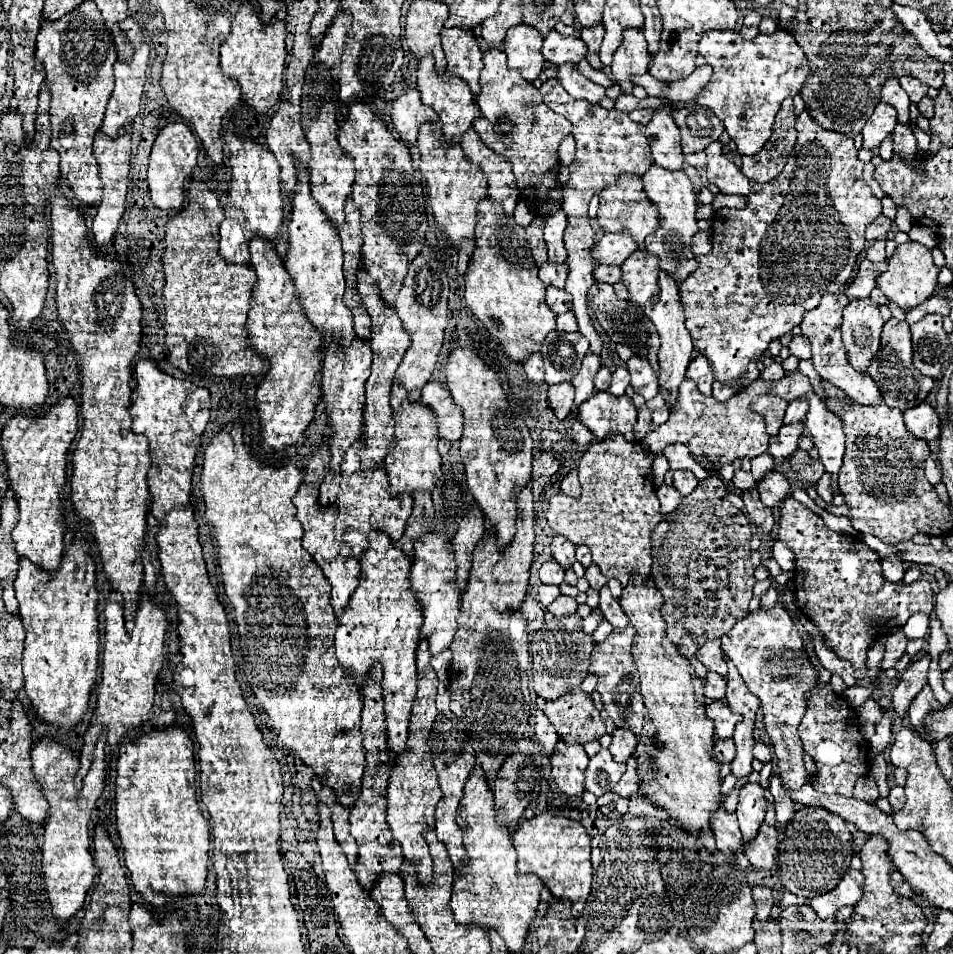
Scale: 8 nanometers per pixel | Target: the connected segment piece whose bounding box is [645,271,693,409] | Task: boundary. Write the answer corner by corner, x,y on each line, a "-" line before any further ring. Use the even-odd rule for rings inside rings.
665,271
659,273
659,297
653,301
653,305
649,305
649,309
645,311
647,317
653,321
653,325
657,327
657,333
661,337
661,377
659,377
659,385
669,389
671,393
671,401
669,401
669,409
671,405
675,403
675,397
677,397
677,389
679,389
679,383
685,379
685,371
687,371
687,365
691,361
691,351
693,351
693,345
691,345
691,335
689,331
685,329
685,321
683,321
683,305
681,305
681,295
679,295
679,283

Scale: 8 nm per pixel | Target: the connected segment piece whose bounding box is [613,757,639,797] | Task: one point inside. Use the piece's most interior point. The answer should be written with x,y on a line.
629,784

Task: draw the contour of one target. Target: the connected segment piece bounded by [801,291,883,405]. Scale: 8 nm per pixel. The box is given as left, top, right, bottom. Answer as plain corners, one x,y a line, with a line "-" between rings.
837,291
837,293
831,293
831,295
825,295
819,303
819,307
811,309
809,313
803,315
803,321
801,321
801,333
811,341
811,349
813,349
813,365
817,369
817,373
831,381
833,385
841,387
855,403
859,405
879,405
883,403
883,397
877,389
877,385
873,383
873,379
869,375
863,375
863,373
857,373
853,367
849,367
847,363
847,355
845,355
845,349
841,345
841,311
845,309
847,305
847,297

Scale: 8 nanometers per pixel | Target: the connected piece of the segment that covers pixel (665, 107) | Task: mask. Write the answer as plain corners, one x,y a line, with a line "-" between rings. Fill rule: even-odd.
663,99
663,105
653,111
651,121
645,125
645,135
657,165
665,169
681,169
681,133
673,121
673,103

